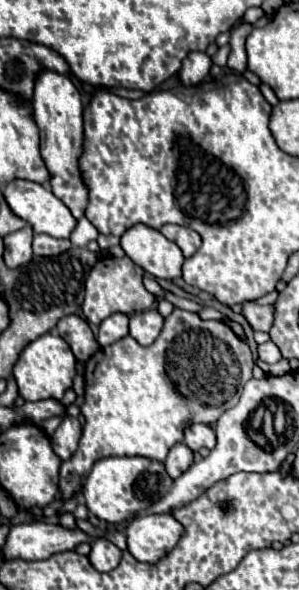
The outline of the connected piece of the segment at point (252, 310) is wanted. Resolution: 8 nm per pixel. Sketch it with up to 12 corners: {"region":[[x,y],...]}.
{"region":[[245,302],[243,316],[255,332],[269,332],[273,306]]}

